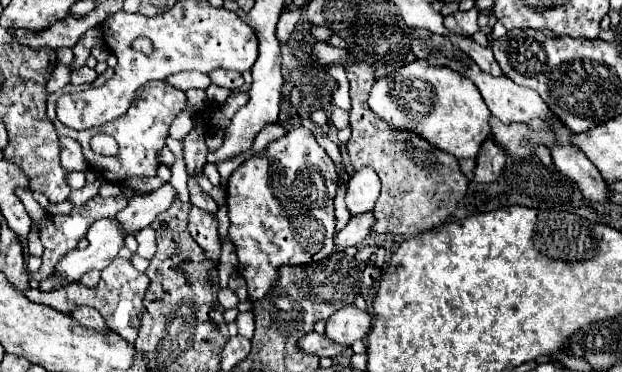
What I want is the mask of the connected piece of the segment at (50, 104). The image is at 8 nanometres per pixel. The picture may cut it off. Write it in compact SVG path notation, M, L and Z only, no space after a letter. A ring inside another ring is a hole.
M108 67L104 74L101 74L91 84L83 84L81 86L72 86L71 83L64 86L61 90L48 95L47 98L47 116L53 124L55 124L55 130L59 136L71 136L73 140L77 140L81 146L83 146L83 154L91 166L91 170L95 170L97 174L101 174L103 178L111 180L111 182L121 182L125 178L131 178L131 176L155 176L157 172L157 154L159 150L165 146L165 138L169 136L169 126L171 122L183 112L183 110L189 110L191 112L191 118L197 122L201 122L203 118L203 124L209 126L209 110L205 110L203 114L199 110L195 110L193 106L187 104L187 96L185 92L169 86L165 80L159 80L159 82L149 82L145 84L143 88L137 90L135 94L135 100L131 104L131 108L117 120L101 126L101 128L93 128L93 130L71 130L64 124L59 122L56 115L56 104L59 96L72 92L81 92L89 88L99 87L105 84L114 75L114 69ZM99 132L105 132L105 134L111 134L117 144L119 144L119 152L115 156L101 156L101 154L95 154L91 152L91 146L89 146L89 140L99 134Z

